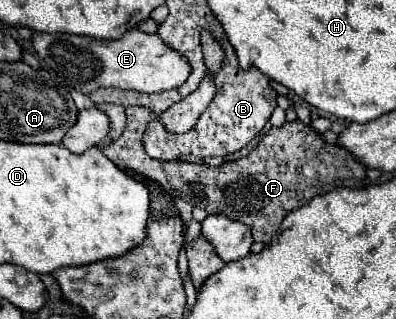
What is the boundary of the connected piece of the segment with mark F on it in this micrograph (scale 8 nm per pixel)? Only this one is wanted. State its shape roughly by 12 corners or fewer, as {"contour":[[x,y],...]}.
{"contour":[[127,107],[103,153],[265,245],[289,211],[367,167],[301,121],[273,127],[221,167],[163,163]]}

